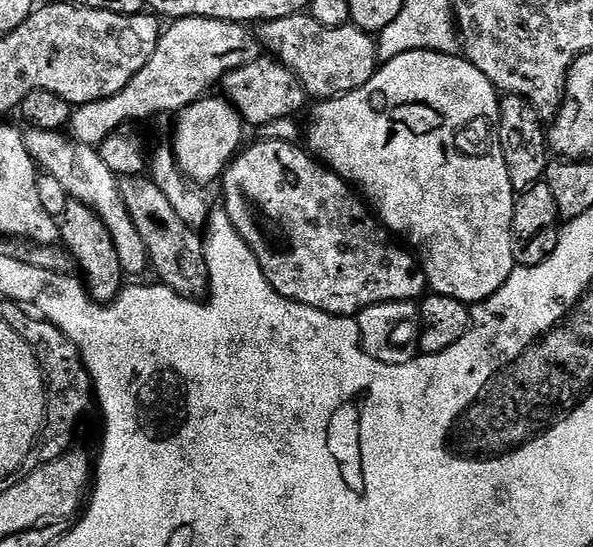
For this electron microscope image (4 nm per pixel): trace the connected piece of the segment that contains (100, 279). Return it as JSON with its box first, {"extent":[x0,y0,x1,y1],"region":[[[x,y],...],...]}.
{"extent":[59,199,127,304],"region":[[[69,199],[66,202],[63,213],[59,216],[61,225],[61,243],[69,258],[81,270],[79,279],[84,284],[86,294],[96,303],[107,304],[117,298],[127,276],[119,265],[119,256],[115,253],[115,245],[111,242],[111,235],[107,233],[107,227],[103,221],[87,205],[79,201]]]}

